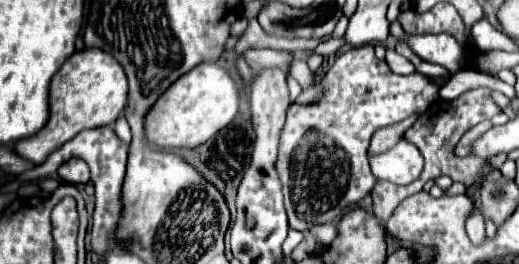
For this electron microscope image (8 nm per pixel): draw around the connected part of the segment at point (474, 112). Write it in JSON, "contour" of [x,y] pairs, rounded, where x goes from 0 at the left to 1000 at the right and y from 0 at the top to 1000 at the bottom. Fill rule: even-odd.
{"contour":[[[913,337],[913,345],[902,345],[902,352],[886,360],[879,383],[844,383],[821,428],[813,428],[805,443],[805,458],[782,496],[782,527],[809,564],[809,580],[817,595],[817,648],[802,686],[794,686],[782,708],[767,708],[767,701],[755,701],[755,693],[728,693],[721,708],[721,731],[717,731],[721,814],[732,837],[740,837],[740,784],[755,784],[759,731],[805,731],[813,723],[821,686],[840,678],[848,663],[867,663],[871,686],[890,686],[898,701],[909,701],[909,686],[921,663],[921,610],[913,610],[913,595],[890,595],[890,602],[875,595],[871,564],[882,542],[886,511],[894,511],[917,466],[925,466],[933,451],[944,451],[960,420],[963,420],[963,405],[944,375],[940,337]]]}

